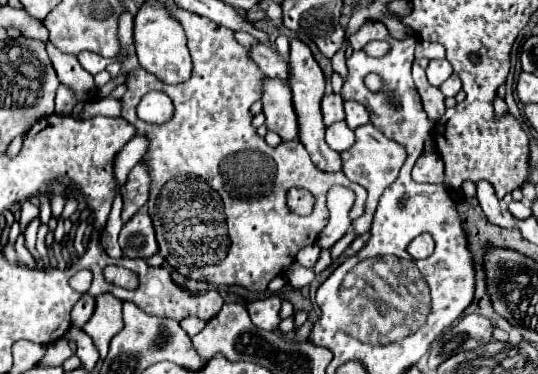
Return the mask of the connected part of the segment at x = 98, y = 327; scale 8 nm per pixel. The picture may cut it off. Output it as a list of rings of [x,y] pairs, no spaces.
[[[113,294],[97,296],[97,310],[93,318],[83,326],[95,346],[101,346],[101,358],[107,356],[109,342],[115,334],[123,330],[123,316],[121,316],[123,302],[117,300]]]

